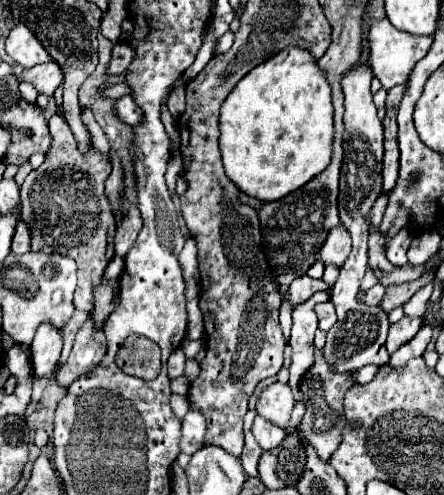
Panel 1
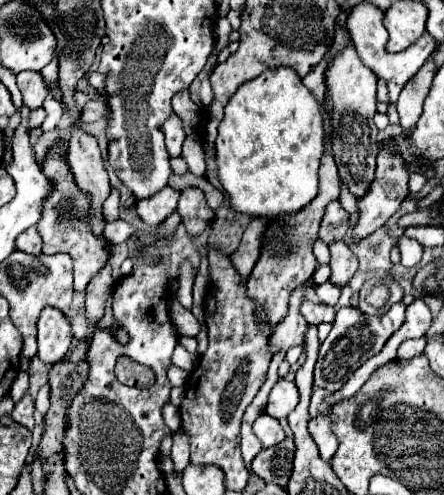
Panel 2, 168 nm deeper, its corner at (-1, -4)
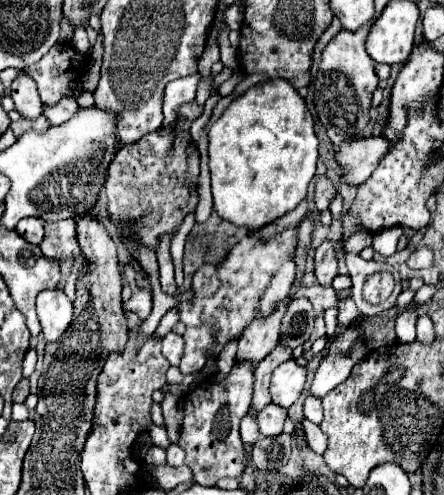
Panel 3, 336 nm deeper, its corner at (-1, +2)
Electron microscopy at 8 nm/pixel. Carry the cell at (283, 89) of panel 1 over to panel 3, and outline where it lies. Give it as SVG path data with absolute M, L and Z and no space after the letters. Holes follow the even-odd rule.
M266 80L252 86L238 96L222 116L210 126L208 132L208 168L214 210L218 216L234 226L246 226L248 230L260 230L276 222L286 212L294 210L308 192L308 186L316 174L318 162L318 136L314 134L314 120L306 108L304 98L286 80Z

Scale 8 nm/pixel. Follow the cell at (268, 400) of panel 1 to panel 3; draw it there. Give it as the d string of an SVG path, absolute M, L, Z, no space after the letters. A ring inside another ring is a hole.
M294 358L280 364L272 374L272 384L270 384L272 402L282 408L290 408L300 398L304 382L306 382L306 368L298 366Z

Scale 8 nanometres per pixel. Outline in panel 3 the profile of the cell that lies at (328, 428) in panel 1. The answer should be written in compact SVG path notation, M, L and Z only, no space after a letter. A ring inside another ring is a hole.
M302 422L302 430L304 430L304 436L306 436L306 444L312 452L322 454L328 448L328 438L320 430L320 426L316 426L312 422Z

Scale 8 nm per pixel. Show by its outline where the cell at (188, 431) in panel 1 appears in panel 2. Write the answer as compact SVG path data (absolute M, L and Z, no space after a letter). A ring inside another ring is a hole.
M174 432L174 446L172 446L172 462L174 470L184 470L190 462L190 446L188 446L188 434Z

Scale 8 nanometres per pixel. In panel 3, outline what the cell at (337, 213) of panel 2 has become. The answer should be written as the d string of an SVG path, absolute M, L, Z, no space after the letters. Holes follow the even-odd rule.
M320 174L320 176L316 178L316 186L314 186L314 204L316 204L316 208L318 208L320 212L328 210L330 202L332 202L336 196L338 196L338 192L336 192L334 184L330 182L330 178L328 178L326 174Z

